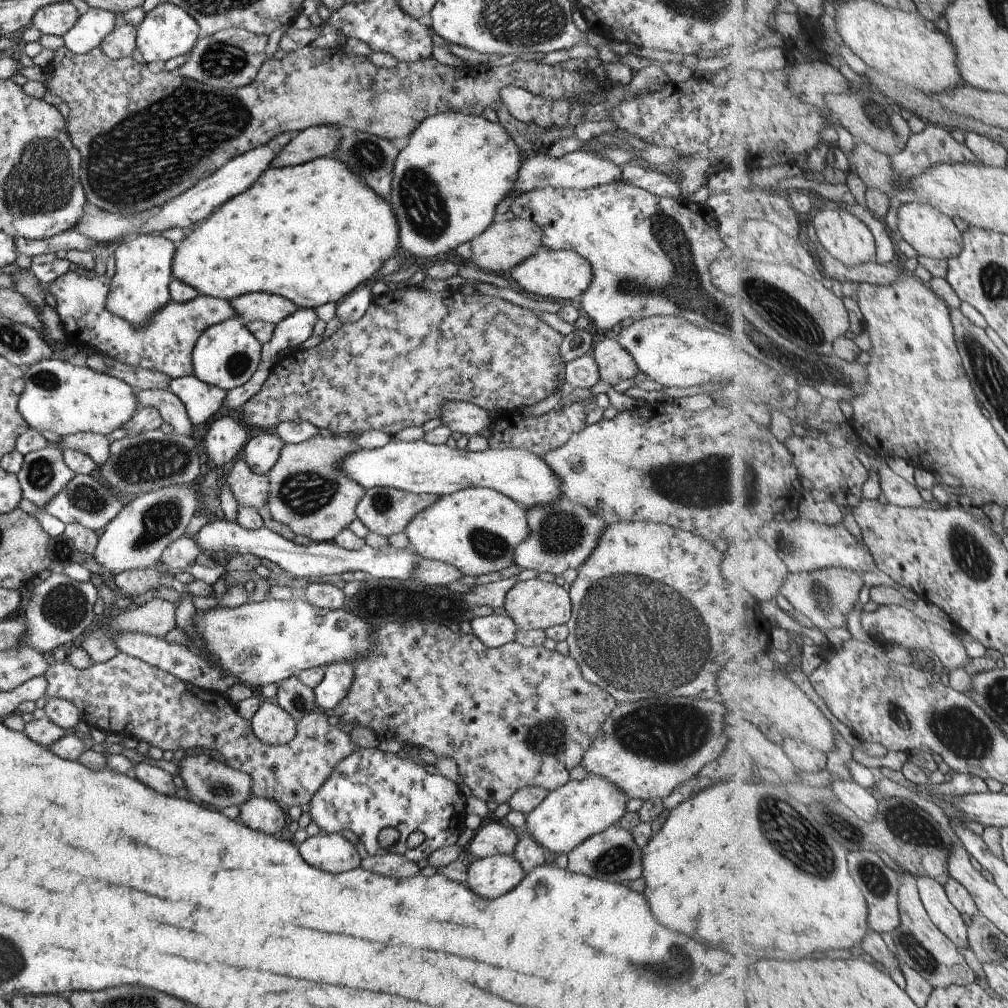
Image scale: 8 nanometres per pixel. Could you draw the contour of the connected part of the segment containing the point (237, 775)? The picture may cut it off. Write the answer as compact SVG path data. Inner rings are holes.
M207 754L185 755L177 763L177 768L179 778L183 781L188 796L193 802L201 802L201 804L215 806L217 810L221 810L221 808L227 808L227 806L239 808L252 796L252 780L248 774L235 770Z

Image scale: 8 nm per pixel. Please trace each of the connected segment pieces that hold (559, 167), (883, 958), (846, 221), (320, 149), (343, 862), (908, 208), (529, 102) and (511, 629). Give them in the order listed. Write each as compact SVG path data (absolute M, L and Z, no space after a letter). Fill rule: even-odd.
M595 148L592 151L575 150L557 159L548 158L545 153L524 153L521 168L518 170L518 178L508 191L508 196L513 192L519 191L523 194L529 189L545 185L553 188L588 189L611 181L619 181L621 172L621 166L615 165L607 158L598 156L595 153Z
M871 928L868 934L869 936L867 936L863 944L861 944L865 957L883 964L889 975L891 975L891 978L893 978L901 988L905 988L905 986L907 986L907 980L905 980L904 972L900 969L895 956L893 956L893 952L889 951L887 944L883 942L873 928Z
M840 208L820 209L812 214L811 222L822 246L843 264L856 267L876 262L877 246L873 231L857 215L849 214Z
M333 125L307 127L280 148L269 167L298 165L319 157L331 157L342 136Z
M326 833L307 837L296 844L299 856L313 868L323 872L345 872L360 866L355 848L345 838L336 833Z
M912 202L902 204L897 211L897 226L899 236L909 243L918 255L927 258L949 260L961 254L964 247L964 238L959 228L955 226L953 218L948 214L937 210L930 203Z
M503 87L499 91L499 96L502 98L507 112L513 118L525 124L533 122L535 112L539 108L539 102L543 104L543 100L539 96L519 87Z
M489 614L484 617L474 617L470 621L472 633L486 646L498 647L514 640L516 626L503 614Z

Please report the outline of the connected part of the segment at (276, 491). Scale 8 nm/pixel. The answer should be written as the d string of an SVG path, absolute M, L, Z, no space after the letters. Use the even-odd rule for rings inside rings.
M323 432L295 444L283 443L275 464L266 472L270 484L266 503L271 518L289 526L293 533L307 536L313 543L329 542L336 534L347 529L349 523L355 520L356 504L367 489L338 471L336 465L348 454L358 451L361 448L359 443L356 444L349 436L334 437L331 433Z

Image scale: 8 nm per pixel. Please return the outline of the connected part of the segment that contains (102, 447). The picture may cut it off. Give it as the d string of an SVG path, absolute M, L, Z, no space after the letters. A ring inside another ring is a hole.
M76 432L75 434L61 435L58 444L61 451L65 449L76 450L86 454L96 464L96 470L107 460L109 456L109 438L90 432Z

